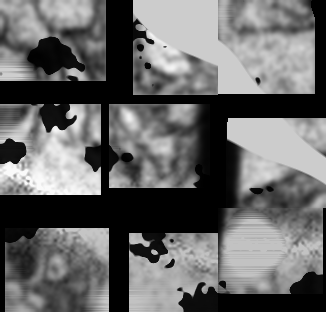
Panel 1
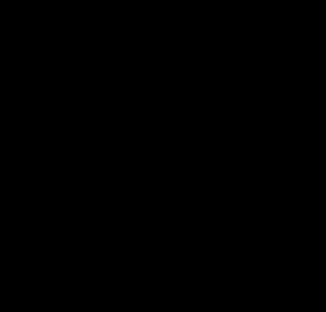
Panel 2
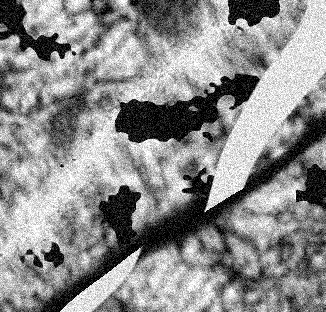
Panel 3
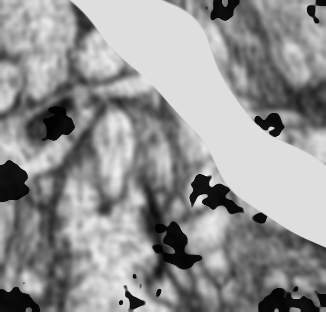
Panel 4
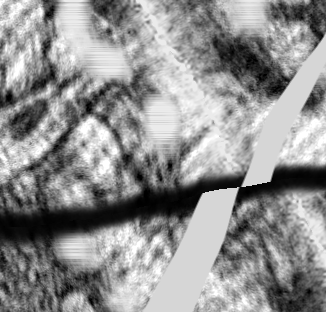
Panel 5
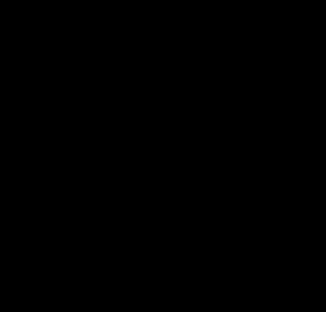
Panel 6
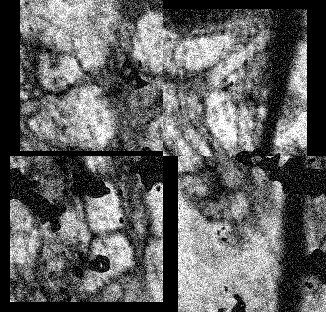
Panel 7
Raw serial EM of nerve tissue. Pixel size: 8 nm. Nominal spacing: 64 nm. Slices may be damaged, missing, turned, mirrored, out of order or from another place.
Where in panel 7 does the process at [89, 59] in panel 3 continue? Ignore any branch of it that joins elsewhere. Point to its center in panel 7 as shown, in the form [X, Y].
[161, 51]

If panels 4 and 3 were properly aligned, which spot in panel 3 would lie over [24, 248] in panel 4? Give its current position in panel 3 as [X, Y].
[79, 239]

